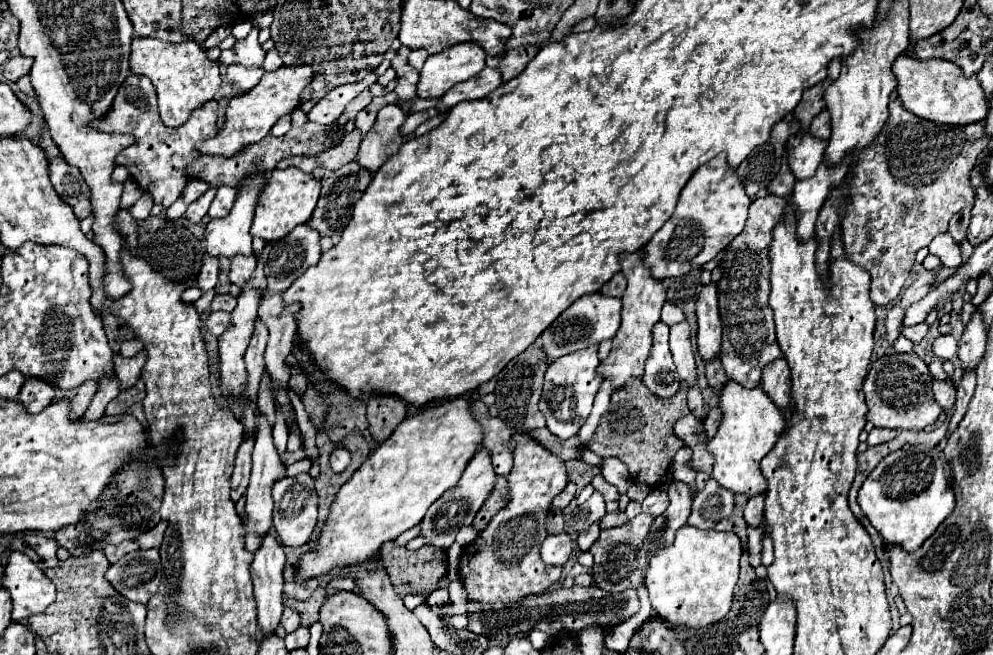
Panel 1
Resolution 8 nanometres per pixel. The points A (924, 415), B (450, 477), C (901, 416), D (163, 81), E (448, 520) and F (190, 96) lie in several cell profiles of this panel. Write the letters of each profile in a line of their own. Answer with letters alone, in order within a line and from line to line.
A C
B
D F
E

